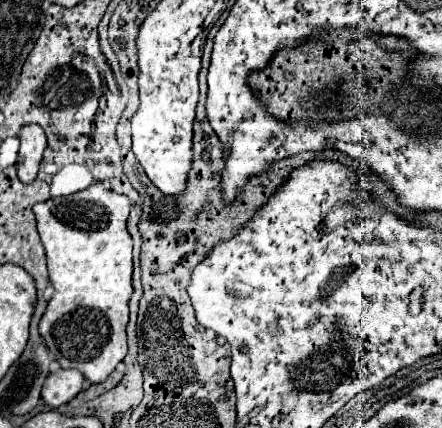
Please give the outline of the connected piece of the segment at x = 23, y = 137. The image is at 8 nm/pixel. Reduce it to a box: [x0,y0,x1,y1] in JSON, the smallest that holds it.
[16,124,46,182]

